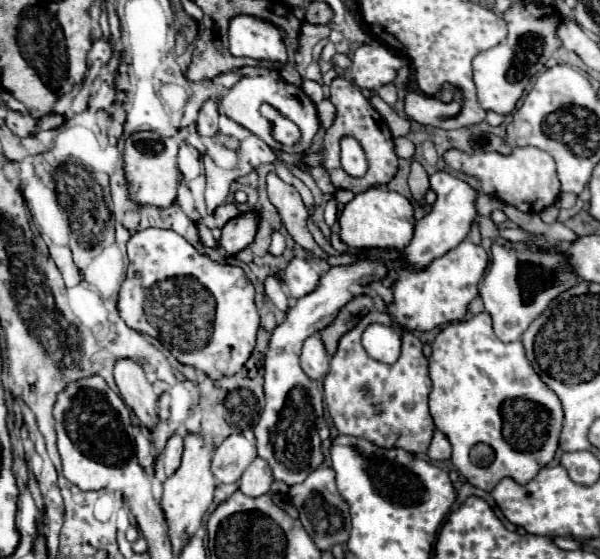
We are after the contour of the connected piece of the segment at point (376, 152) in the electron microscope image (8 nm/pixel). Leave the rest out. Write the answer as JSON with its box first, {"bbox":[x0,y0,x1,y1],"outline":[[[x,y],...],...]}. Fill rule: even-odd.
{"bbox":[301,77,397,191],"outline":[[[337,77],[333,79],[331,83],[331,103],[335,105],[337,109],[337,117],[335,117],[335,123],[325,131],[325,137],[323,137],[323,149],[321,151],[307,151],[303,157],[301,157],[301,163],[307,165],[307,167],[325,167],[331,175],[331,183],[337,187],[337,189],[349,189],[355,187],[357,191],[365,191],[369,187],[375,187],[375,185],[381,185],[381,183],[387,183],[395,171],[397,171],[397,155],[395,155],[395,147],[393,147],[393,137],[385,125],[385,133],[383,133],[383,119],[381,115],[371,107],[369,99],[361,93],[361,89],[343,79],[343,77]],[[343,135],[351,135],[355,137],[363,149],[365,149],[365,155],[367,155],[367,161],[369,161],[369,169],[365,173],[365,177],[361,179],[353,179],[349,175],[345,175],[345,171],[341,169],[339,165],[339,141]]]}

